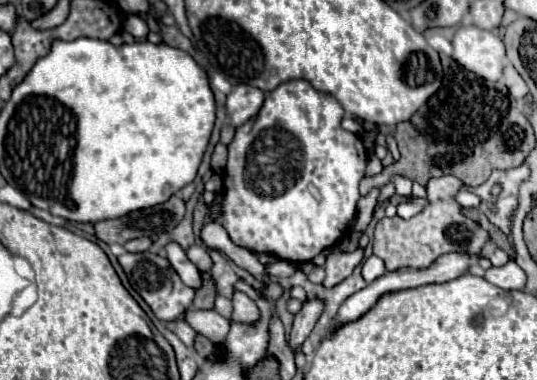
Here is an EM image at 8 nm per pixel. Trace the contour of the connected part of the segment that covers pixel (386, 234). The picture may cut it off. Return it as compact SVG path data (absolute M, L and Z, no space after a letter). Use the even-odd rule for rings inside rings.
M449 176L449 184L445 184L443 178L435 178L433 182L429 182L429 206L425 210L421 210L417 216L409 220L401 220L399 216L385 216L377 222L373 252L385 262L387 270L397 270L403 266L427 268L429 264L433 264L433 260L447 252L467 252L471 256L477 256L483 250L483 246L489 242L489 234L477 222L461 214L459 204L453 200L459 188L461 182L455 176ZM447 186L449 190L445 190Z

